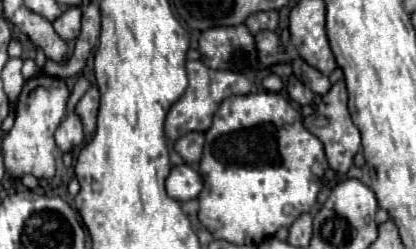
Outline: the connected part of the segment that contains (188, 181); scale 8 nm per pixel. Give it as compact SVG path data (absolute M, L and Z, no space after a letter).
M181 164L181 166L171 168L171 174L165 180L165 188L173 200L185 202L185 200L197 198L203 184L201 184L201 176L197 170L193 170L187 164Z

